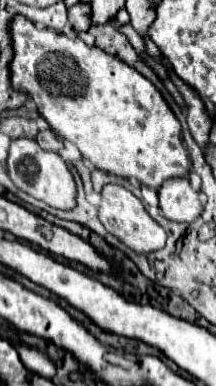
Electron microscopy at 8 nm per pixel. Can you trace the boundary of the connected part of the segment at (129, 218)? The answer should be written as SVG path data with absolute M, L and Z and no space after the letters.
M118 184L104 186L98 216L100 216L100 222L104 224L104 228L110 234L114 234L122 244L126 244L130 250L134 250L136 254L150 254L150 252L162 250L162 246L166 244L164 228L150 218L150 214L146 212L142 200L136 198L130 190L118 186Z

